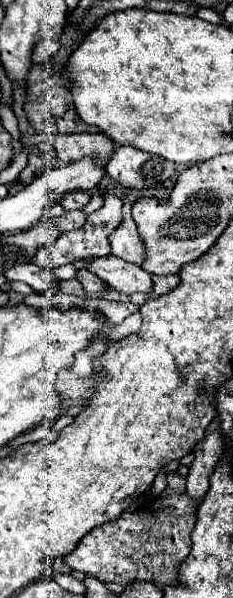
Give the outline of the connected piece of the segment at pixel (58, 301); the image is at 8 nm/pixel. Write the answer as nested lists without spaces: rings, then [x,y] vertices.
[[[60,291],[53,296],[52,301],[54,306],[62,311],[69,310],[73,306],[83,306],[85,303],[85,299],[81,297],[64,294]]]

